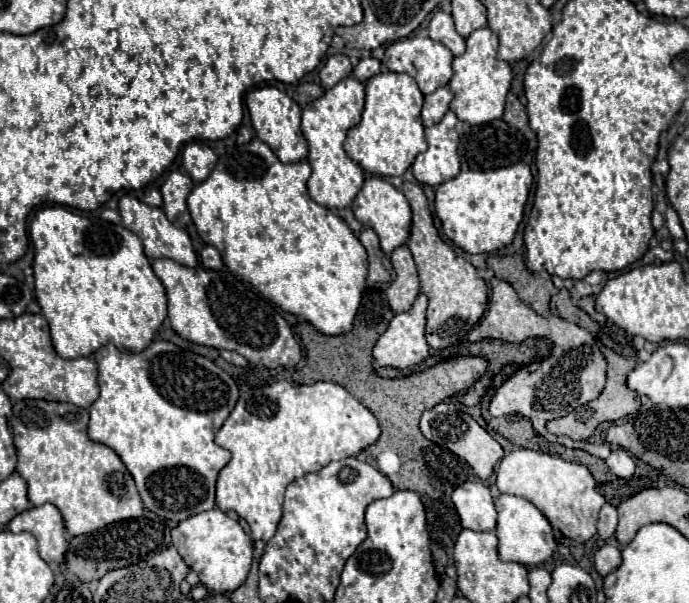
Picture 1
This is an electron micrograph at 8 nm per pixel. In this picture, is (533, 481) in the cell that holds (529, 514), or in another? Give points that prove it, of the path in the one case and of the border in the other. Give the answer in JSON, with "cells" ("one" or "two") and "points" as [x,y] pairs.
{"cells":"two","points":[[498,493],[524,497],[524,499],[528,499],[530,503],[536,505],[550,522],[557,544]]}

